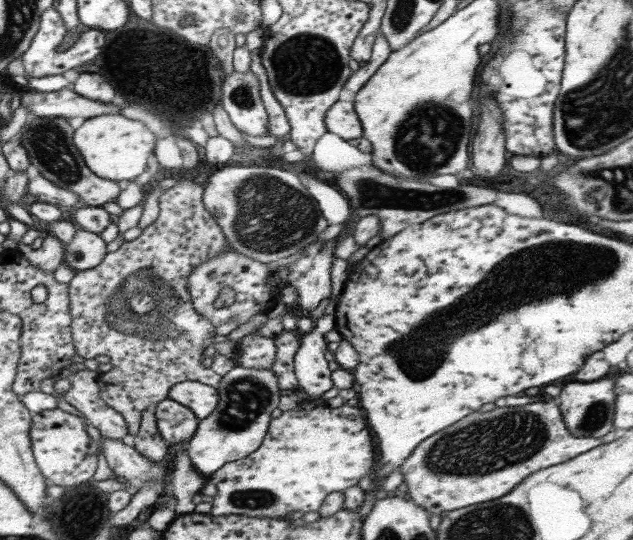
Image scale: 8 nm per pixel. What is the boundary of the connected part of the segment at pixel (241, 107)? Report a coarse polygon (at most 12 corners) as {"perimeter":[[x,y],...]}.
{"perimeter":[[232,70],[219,104],[233,126],[268,135],[259,83],[250,71]]}

